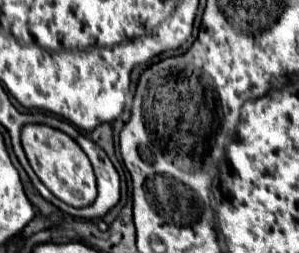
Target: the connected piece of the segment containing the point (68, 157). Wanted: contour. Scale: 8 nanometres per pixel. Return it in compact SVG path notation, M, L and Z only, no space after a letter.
M29 123L21 129L21 145L35 175L57 199L71 207L87 207L93 203L97 197L97 183L95 183L93 167L87 155L81 151L81 147L77 147L77 143L73 143L69 135L63 135L59 129L53 129L49 125Z

